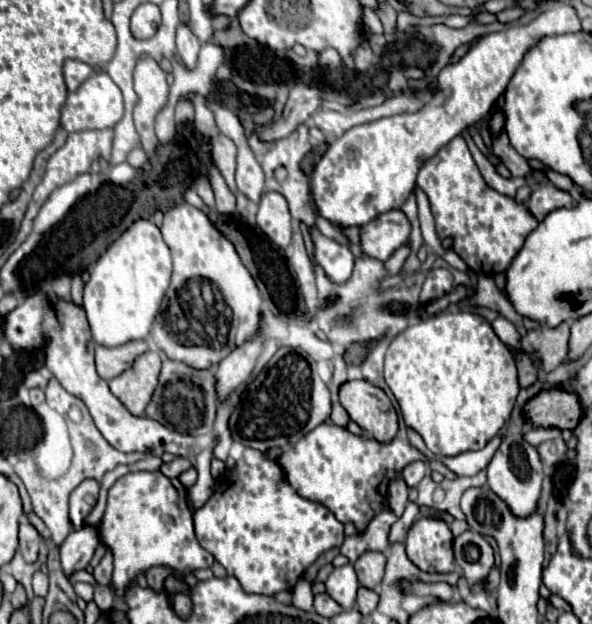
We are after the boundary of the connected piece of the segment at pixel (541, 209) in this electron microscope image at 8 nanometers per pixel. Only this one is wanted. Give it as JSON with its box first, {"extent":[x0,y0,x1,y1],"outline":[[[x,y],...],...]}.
{"extent":[528,184,574,220],"outline":[[[542,184],[538,186],[530,200],[528,200],[528,208],[530,212],[536,216],[536,220],[544,220],[544,216],[556,208],[572,208],[574,206],[574,196],[570,192],[564,192],[560,188],[556,188],[554,184]]]}

